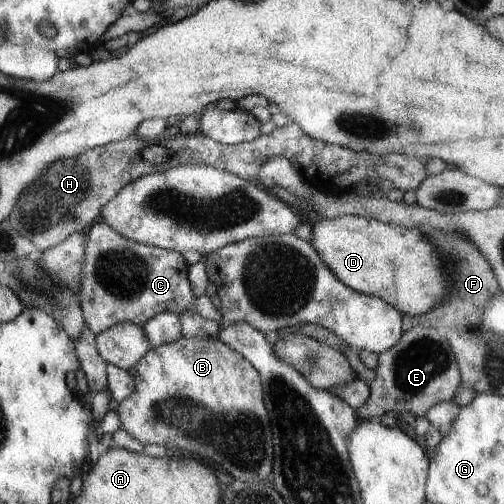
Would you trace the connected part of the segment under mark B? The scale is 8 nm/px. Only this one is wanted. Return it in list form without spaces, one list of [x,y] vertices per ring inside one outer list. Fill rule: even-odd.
[[[215,335],[180,337],[173,343],[150,347],[134,365],[134,370],[134,390],[119,402],[117,409],[121,428],[125,428],[144,446],[157,444],[179,448],[180,451],[188,450],[192,454],[214,460],[238,480],[262,482],[264,478],[268,478],[274,460],[273,432],[264,402],[261,376],[245,356],[226,346]]]

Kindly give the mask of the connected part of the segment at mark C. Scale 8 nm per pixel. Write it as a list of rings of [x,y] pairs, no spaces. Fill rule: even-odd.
[[[102,220],[94,222],[85,232],[81,270],[79,298],[85,325],[96,336],[122,321],[143,327],[153,316],[164,311],[172,311],[180,318],[188,311],[206,320],[220,322],[221,308],[212,305],[205,294],[196,296],[192,293],[188,267],[181,252],[134,242],[120,236]]]

